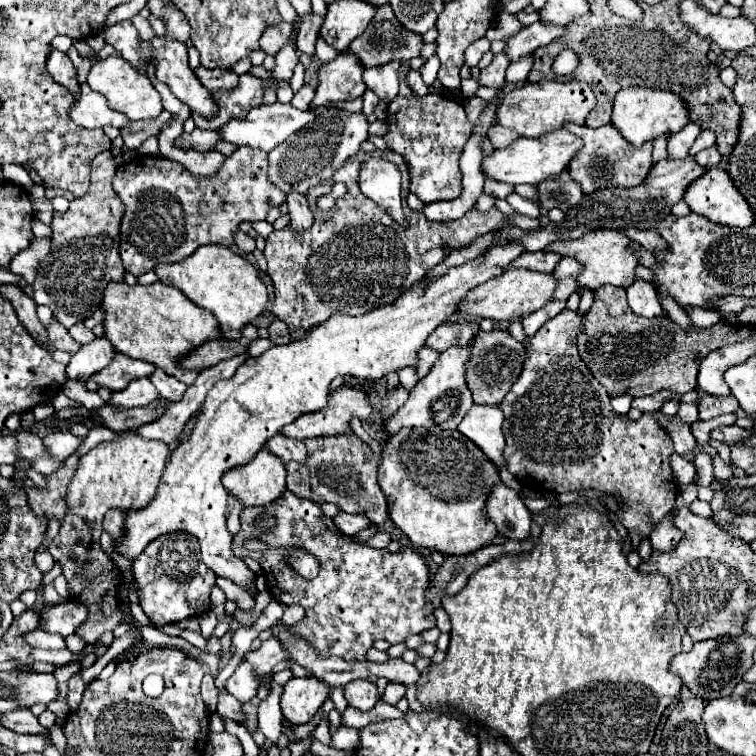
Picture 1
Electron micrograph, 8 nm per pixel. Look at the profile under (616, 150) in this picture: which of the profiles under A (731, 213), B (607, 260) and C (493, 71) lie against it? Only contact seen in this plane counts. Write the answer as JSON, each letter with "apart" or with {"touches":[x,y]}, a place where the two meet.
{"A":"apart","B":"apart","C":"apart"}

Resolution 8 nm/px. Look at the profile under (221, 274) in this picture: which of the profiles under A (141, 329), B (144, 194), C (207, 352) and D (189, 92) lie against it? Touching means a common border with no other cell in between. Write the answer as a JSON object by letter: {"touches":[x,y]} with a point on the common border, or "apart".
{"A":{"touches":[195,304]},"B":{"touches":[192,253]},"C":{"touches":[241,333]},"D":"apart"}

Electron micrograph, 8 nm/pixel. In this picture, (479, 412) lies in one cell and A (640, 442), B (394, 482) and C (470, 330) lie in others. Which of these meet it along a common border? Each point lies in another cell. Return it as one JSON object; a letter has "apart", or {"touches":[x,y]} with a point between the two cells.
{"A":{"touches":[504,446]},"B":{"touches":[483,453]},"C":"apart"}

